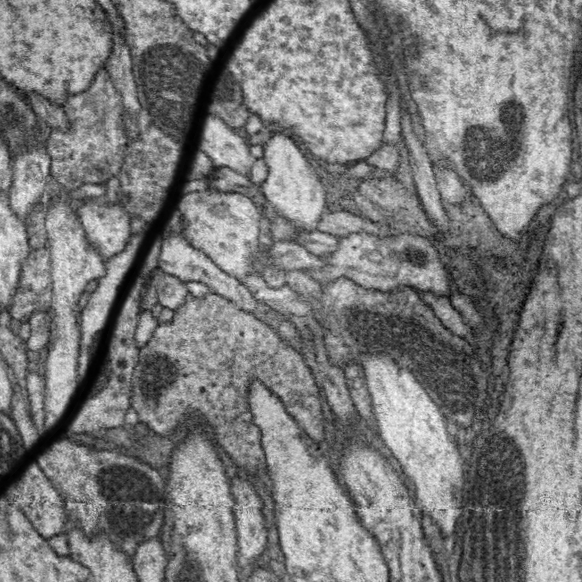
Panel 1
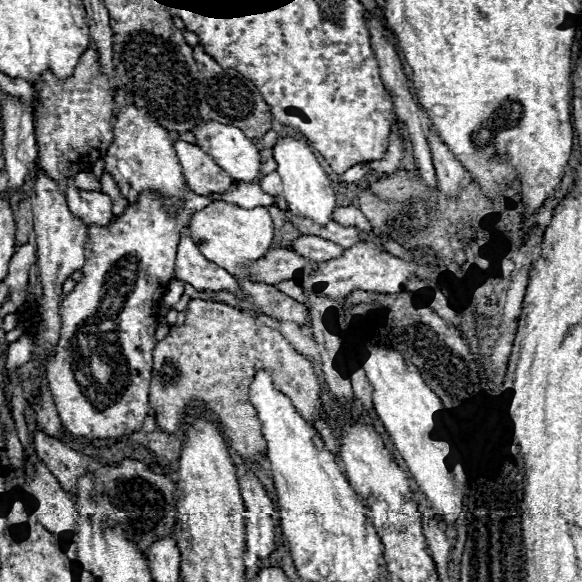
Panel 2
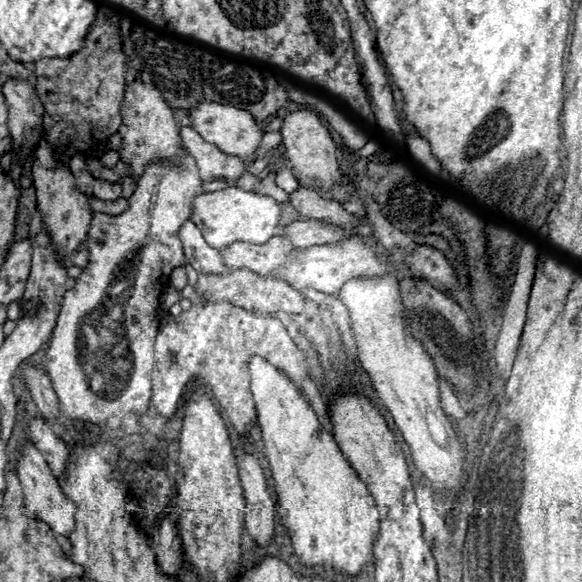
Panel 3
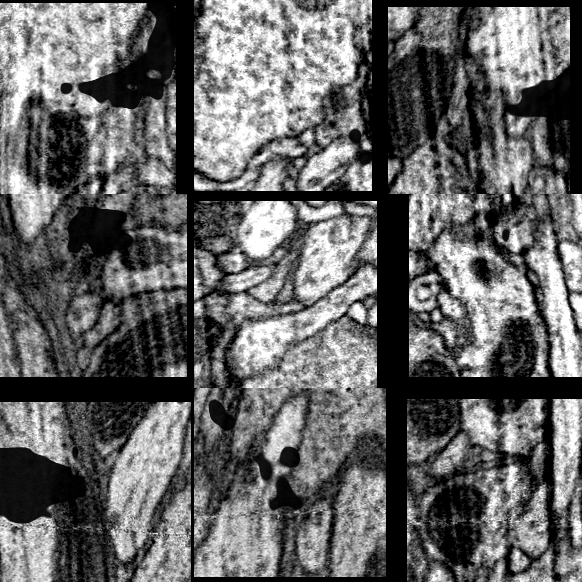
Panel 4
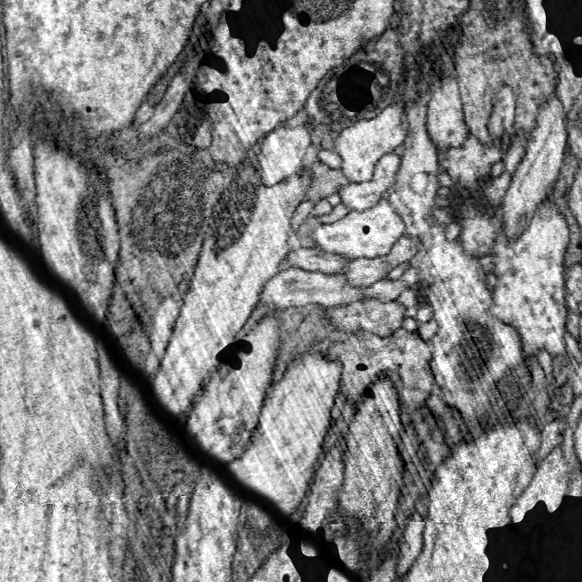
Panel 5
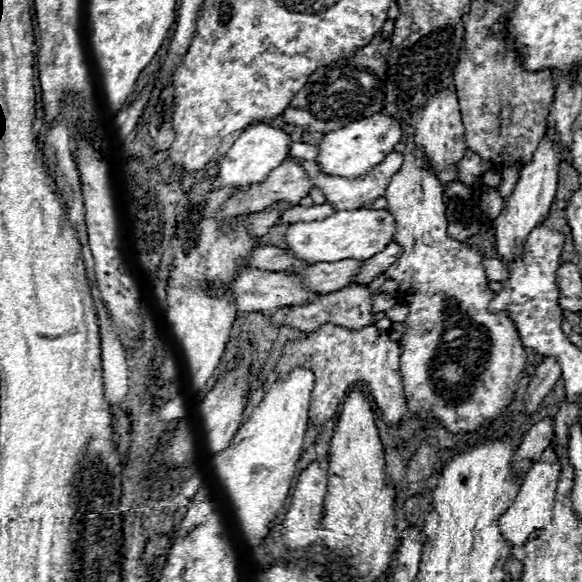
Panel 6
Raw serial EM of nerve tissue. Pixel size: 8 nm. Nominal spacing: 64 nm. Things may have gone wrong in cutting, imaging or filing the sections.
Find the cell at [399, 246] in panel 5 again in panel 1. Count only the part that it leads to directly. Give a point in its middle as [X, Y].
[179, 258]

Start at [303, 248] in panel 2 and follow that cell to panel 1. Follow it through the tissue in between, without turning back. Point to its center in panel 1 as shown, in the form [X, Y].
[320, 243]

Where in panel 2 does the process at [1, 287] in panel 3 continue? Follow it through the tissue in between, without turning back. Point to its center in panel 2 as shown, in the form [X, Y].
[10, 296]

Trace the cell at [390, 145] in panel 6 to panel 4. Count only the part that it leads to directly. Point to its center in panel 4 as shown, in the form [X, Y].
[320, 171]

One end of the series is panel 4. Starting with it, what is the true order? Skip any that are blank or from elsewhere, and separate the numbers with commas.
4, 1, 2, 3, 6, 5

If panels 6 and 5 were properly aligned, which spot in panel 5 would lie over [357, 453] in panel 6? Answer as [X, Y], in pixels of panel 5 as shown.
[373, 445]

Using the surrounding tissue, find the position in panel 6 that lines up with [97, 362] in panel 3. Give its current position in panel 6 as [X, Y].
[469, 371]

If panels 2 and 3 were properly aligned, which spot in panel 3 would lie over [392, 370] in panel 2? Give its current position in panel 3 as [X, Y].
[398, 358]

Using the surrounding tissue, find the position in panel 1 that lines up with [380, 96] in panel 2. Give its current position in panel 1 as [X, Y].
[368, 89]

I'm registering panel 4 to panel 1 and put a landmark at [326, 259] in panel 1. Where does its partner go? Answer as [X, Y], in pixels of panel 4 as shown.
[236, 276]

